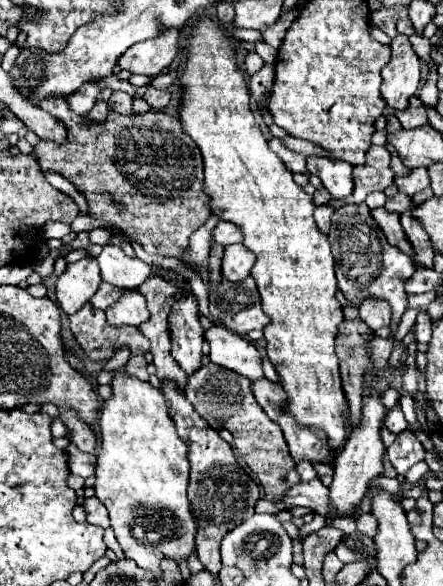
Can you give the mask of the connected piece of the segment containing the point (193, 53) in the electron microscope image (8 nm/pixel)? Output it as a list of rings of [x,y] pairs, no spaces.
[[[202,16],[194,28],[192,28],[192,38],[190,38],[190,44],[188,44],[188,60],[186,60],[186,68],[180,76],[180,86],[184,90],[182,94],[182,104],[180,104],[180,122],[182,122],[182,130],[196,142],[196,146],[200,148],[202,152],[202,158],[204,158],[204,190],[210,198],[208,206],[210,206],[210,212],[216,214],[218,218],[226,220],[226,222],[232,222],[236,224],[240,230],[242,230],[242,236],[244,236],[244,246],[248,250],[252,250],[256,254],[256,264],[252,266],[252,278],[256,280],[256,286],[258,286],[258,292],[260,292],[260,298],[262,298],[262,308],[264,312],[270,316],[270,324],[264,328],[264,338],[266,338],[266,354],[270,358],[270,362],[274,364],[278,376],[280,376],[280,384],[282,388],[286,390],[288,394],[288,412],[298,420],[298,424],[302,424],[304,428],[316,428],[316,430],[322,430],[328,434],[328,440],[330,440],[330,448],[334,448],[336,452],[342,450],[342,444],[348,440],[348,426],[346,426],[346,420],[344,420],[344,412],[346,412],[346,396],[342,392],[342,382],[340,382],[340,370],[338,370],[338,356],[334,352],[334,342],[336,342],[336,334],[338,334],[338,324],[344,320],[344,314],[342,314],[342,308],[340,308],[340,302],[336,300],[336,276],[334,276],[334,258],[332,258],[332,252],[330,252],[330,242],[328,242],[328,236],[322,234],[314,222],[314,200],[312,196],[308,196],[294,180],[292,180],[292,172],[282,164],[282,160],[268,148],[268,140],[264,138],[262,130],[260,130],[260,124],[256,122],[254,118],[254,112],[250,108],[250,90],[248,90],[248,84],[246,84],[246,78],[244,78],[244,72],[236,66],[236,44],[234,44],[234,38],[230,36],[230,32],[216,20],[208,18],[208,16]]]

